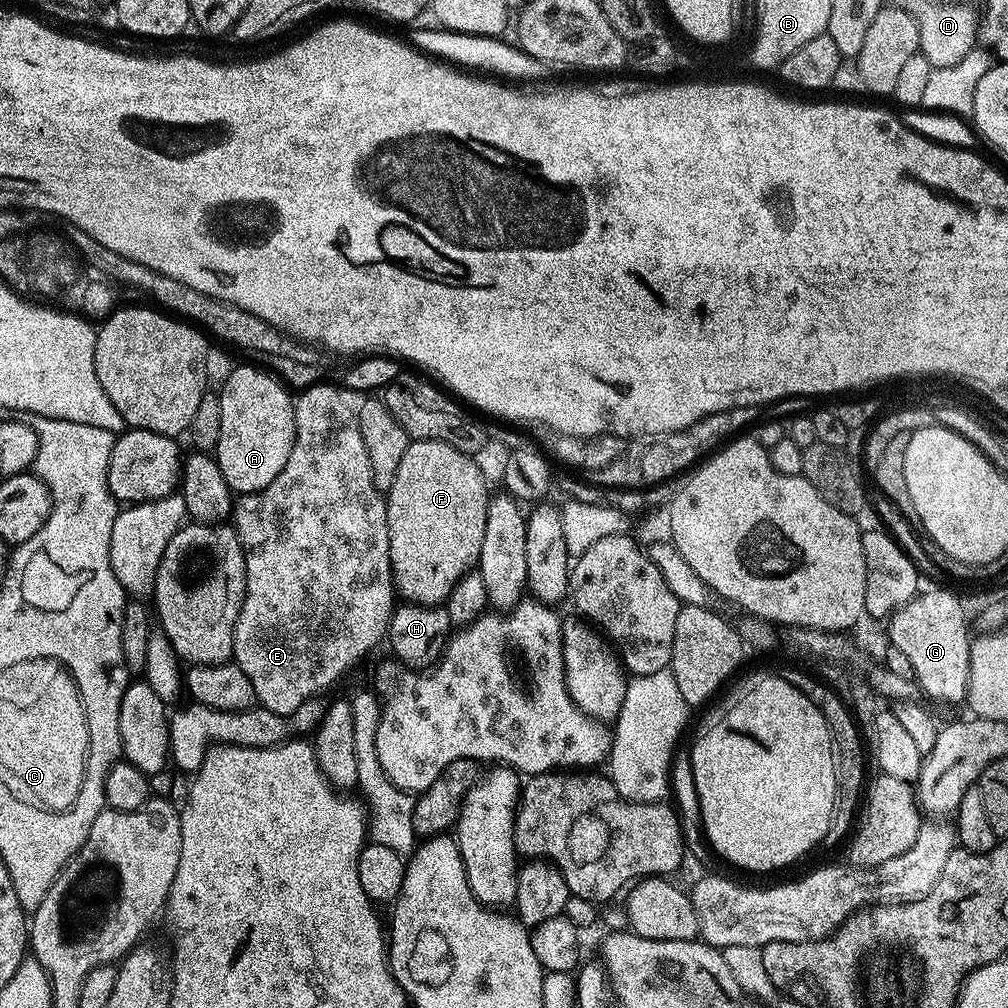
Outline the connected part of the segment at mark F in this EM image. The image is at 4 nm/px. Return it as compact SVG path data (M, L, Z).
M412 440L398 474L394 474L394 486L386 494L386 522L390 538L390 562L392 582L397 593L413 604L443 605L450 590L467 572L477 567L482 550L482 533L486 528L486 510L490 499L488 484L466 452L454 450L446 442L437 440Z

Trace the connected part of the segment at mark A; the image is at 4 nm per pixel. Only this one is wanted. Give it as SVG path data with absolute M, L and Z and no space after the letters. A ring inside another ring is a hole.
M244 364L236 368L224 380L224 388L219 389L222 402L222 434L218 434L218 446L215 450L215 458L222 470L222 478L226 478L233 493L243 494L257 492L278 474L282 474L282 466L286 466L286 458L290 458L290 450L294 446L294 396L291 391L271 371L263 372L252 364Z

